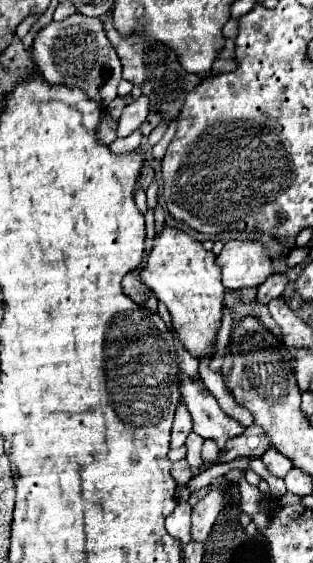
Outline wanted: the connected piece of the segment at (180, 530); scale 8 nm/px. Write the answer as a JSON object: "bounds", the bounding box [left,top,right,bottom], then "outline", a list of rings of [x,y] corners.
{"bounds":[166,504,191,544],"outline":[[[178,504],[176,510],[166,518],[166,530],[178,538],[182,544],[188,544],[191,538],[191,514],[190,504]]]}

